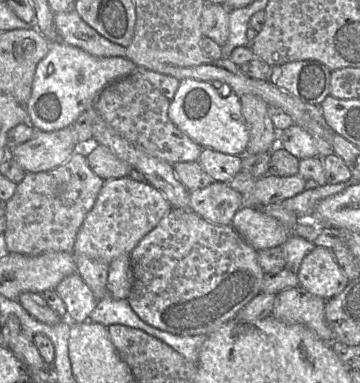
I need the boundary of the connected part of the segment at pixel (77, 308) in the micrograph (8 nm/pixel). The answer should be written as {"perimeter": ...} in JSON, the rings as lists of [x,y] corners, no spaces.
{"perimeter":[[[78,272],[64,278],[55,291],[63,300],[66,318],[71,322],[86,322],[99,302]]]}

